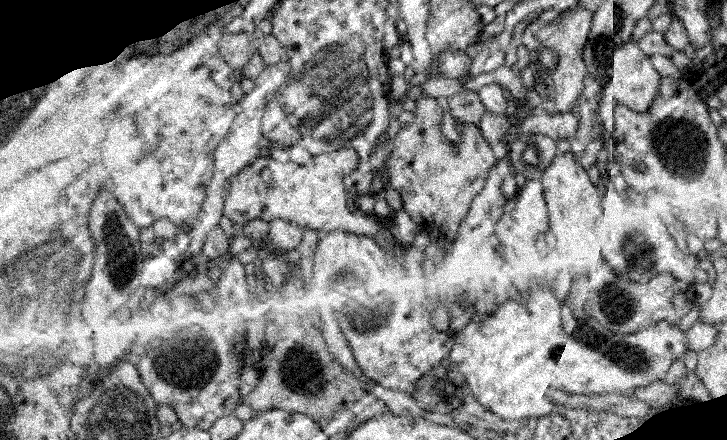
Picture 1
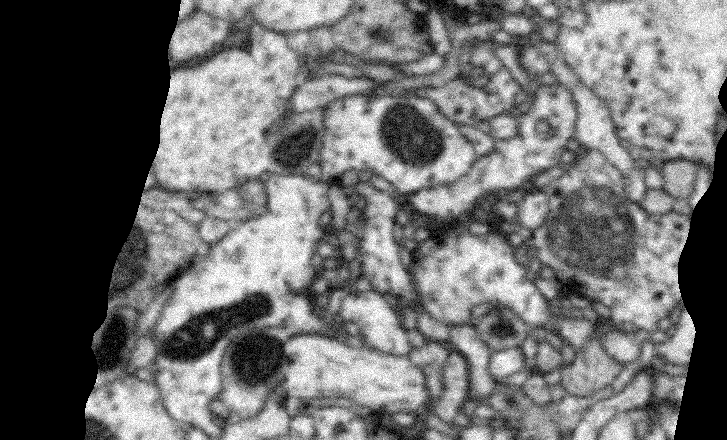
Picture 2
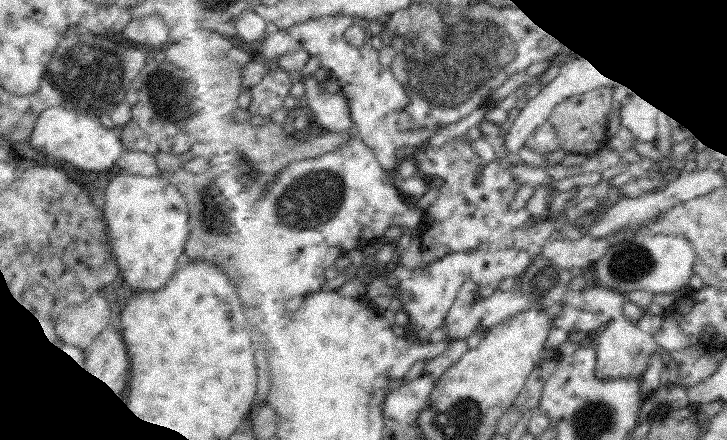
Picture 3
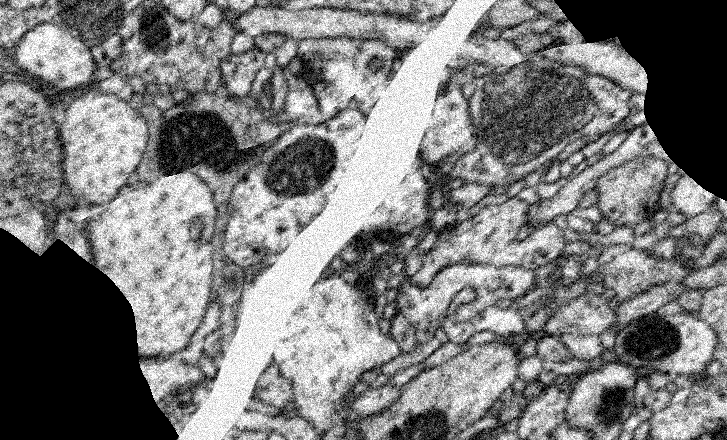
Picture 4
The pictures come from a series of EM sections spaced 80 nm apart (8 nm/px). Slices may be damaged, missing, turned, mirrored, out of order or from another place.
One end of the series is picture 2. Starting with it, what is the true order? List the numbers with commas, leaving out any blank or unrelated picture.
2, 1, 3, 4

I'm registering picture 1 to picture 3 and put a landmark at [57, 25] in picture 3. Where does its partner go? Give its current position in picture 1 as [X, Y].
[62, 421]

